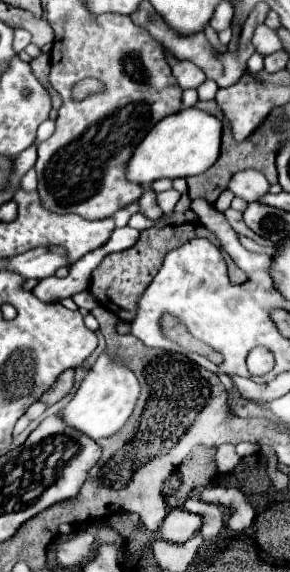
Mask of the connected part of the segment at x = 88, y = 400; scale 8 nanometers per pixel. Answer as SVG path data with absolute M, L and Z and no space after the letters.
M106 353L98 357L100 361L94 363L94 367L84 377L82 385L70 399L70 403L60 411L60 419L68 427L76 427L76 431L82 431L84 435L90 435L90 439L98 441L104 437L114 435L122 429L122 425L128 421L128 417L134 411L134 405L140 395L140 385L134 373L122 365L120 359L110 359Z

